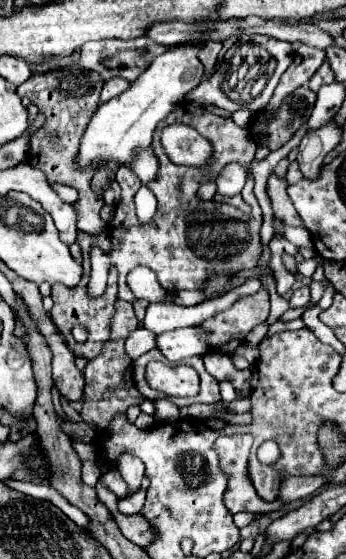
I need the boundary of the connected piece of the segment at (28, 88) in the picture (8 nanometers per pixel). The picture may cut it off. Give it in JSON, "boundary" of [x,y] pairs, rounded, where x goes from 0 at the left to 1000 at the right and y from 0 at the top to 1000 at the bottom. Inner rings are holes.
{"boundary":[[[205,114],[188,122],[159,122],[124,132],[101,132],[49,157],[49,168],[61,175],[78,172],[136,208],[136,222],[90,247],[90,265],[78,272],[72,290],[124,304],[147,326],[188,329],[228,343],[234,354],[217,365],[217,376],[228,383],[223,401],[234,415],[257,415],[257,419],[286,419],[303,408],[303,397],[286,386],[298,358],[263,340],[263,318],[275,311],[269,304],[275,297],[263,293],[257,308],[234,304],[223,293],[223,275],[228,275],[234,243],[269,200],[286,190],[286,168],[292,168],[298,150],[303,143],[280,129],[263,129],[263,125],[246,129],[246,122],[234,122],[228,114]]]}

